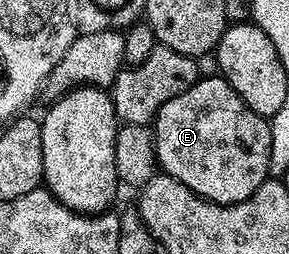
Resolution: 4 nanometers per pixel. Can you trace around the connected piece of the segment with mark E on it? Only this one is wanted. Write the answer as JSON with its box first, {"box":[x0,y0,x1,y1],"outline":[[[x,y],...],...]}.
{"box":[153,76,272,204],"outline":[[[222,76],[200,77],[198,82],[185,88],[181,96],[165,100],[155,114],[153,133],[158,169],[213,204],[241,204],[249,200],[249,196],[253,196],[263,182],[268,181],[267,170],[272,169],[270,121],[253,112],[253,108],[249,108],[249,104],[245,104],[245,100],[233,92]]]}

